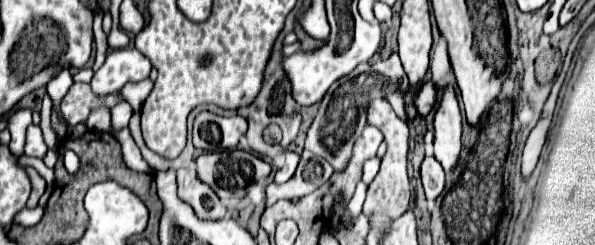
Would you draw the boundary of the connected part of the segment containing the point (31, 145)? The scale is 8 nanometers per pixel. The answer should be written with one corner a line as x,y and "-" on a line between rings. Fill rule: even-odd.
30,124
28,126
24,154
26,156
34,156
34,158
44,158
46,152
48,152
48,148
46,148
46,142
44,142
44,136
42,136
40,126
38,124

